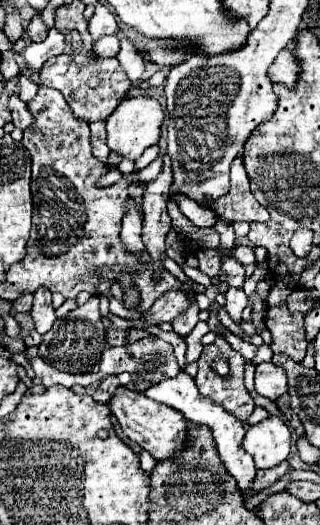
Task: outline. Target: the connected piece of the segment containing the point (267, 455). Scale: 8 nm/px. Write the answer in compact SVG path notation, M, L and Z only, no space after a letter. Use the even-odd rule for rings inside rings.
M268 417L246 429L242 445L254 457L256 469L270 469L286 461L290 453L290 431L280 417Z

